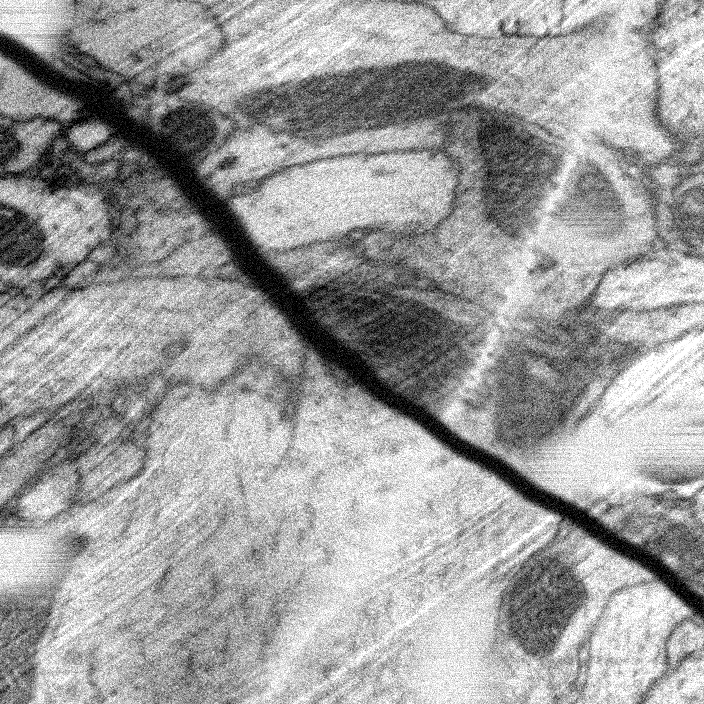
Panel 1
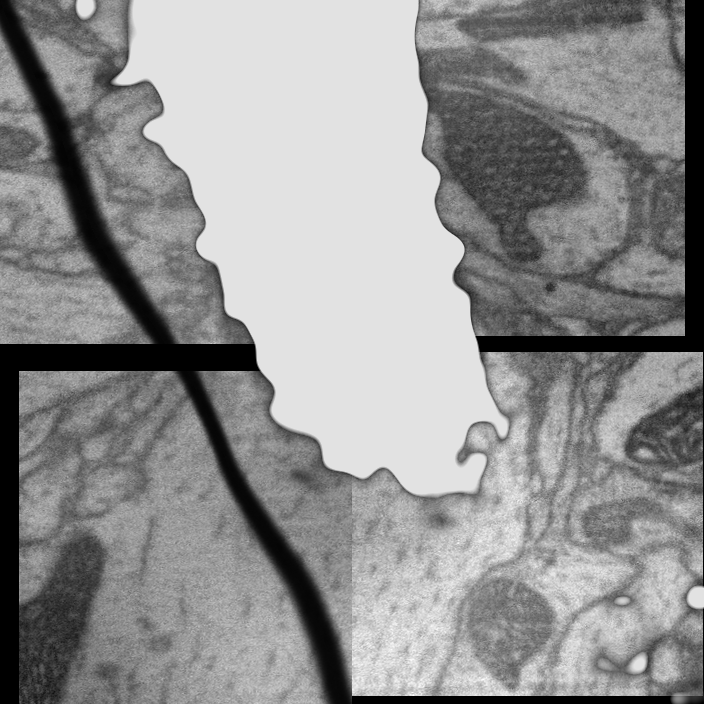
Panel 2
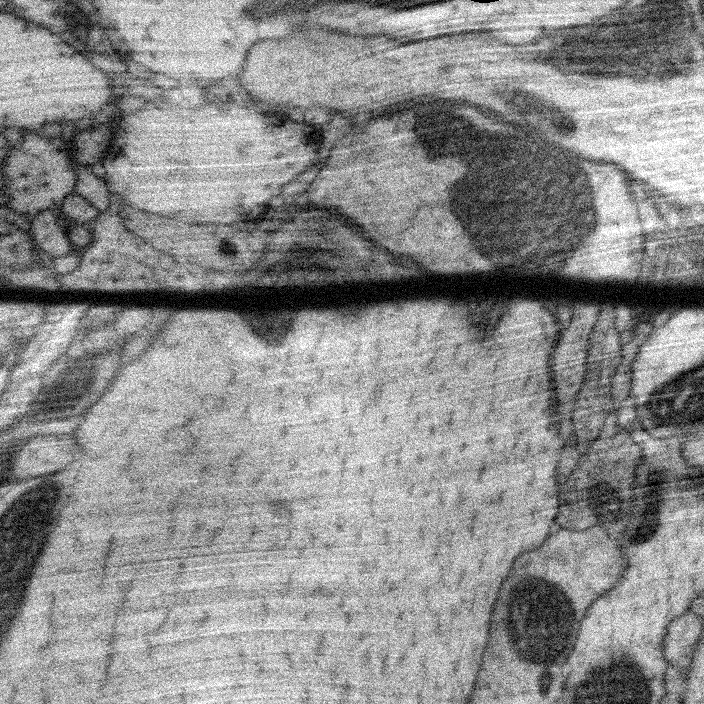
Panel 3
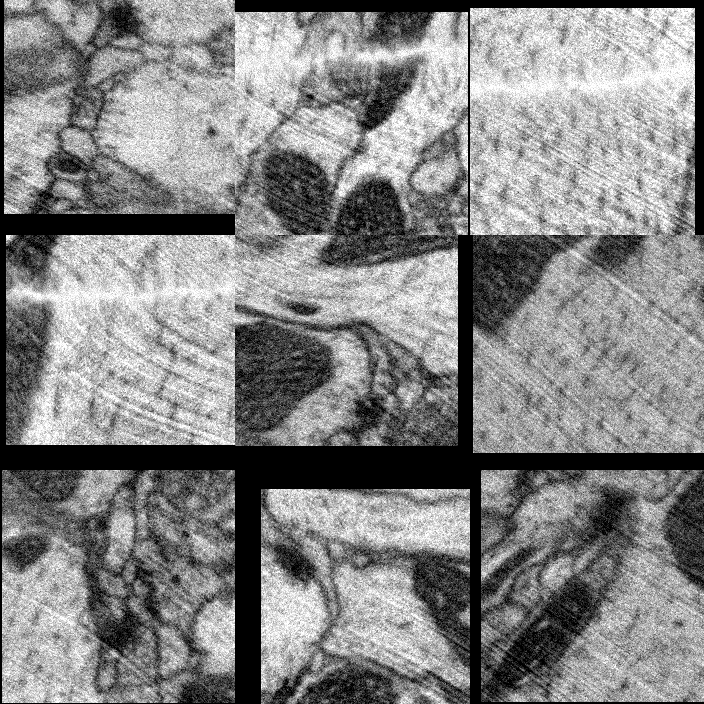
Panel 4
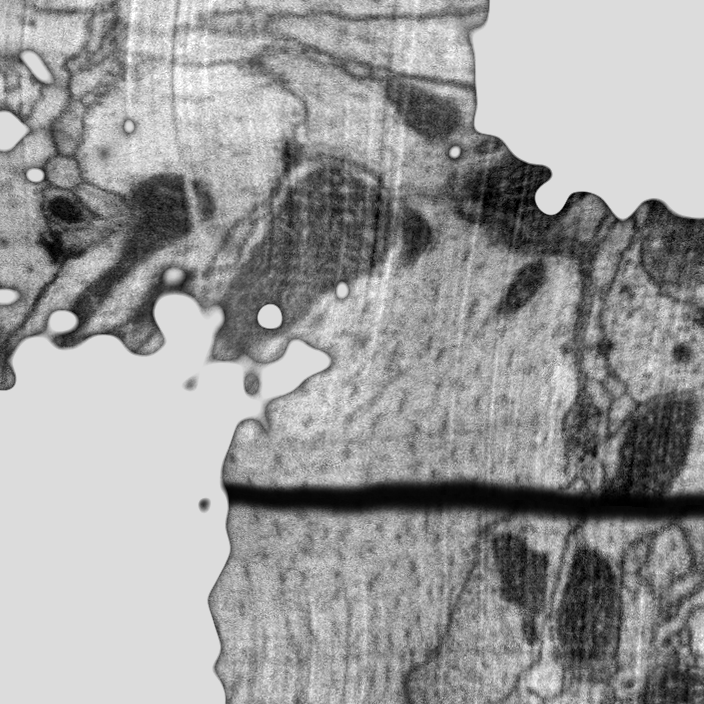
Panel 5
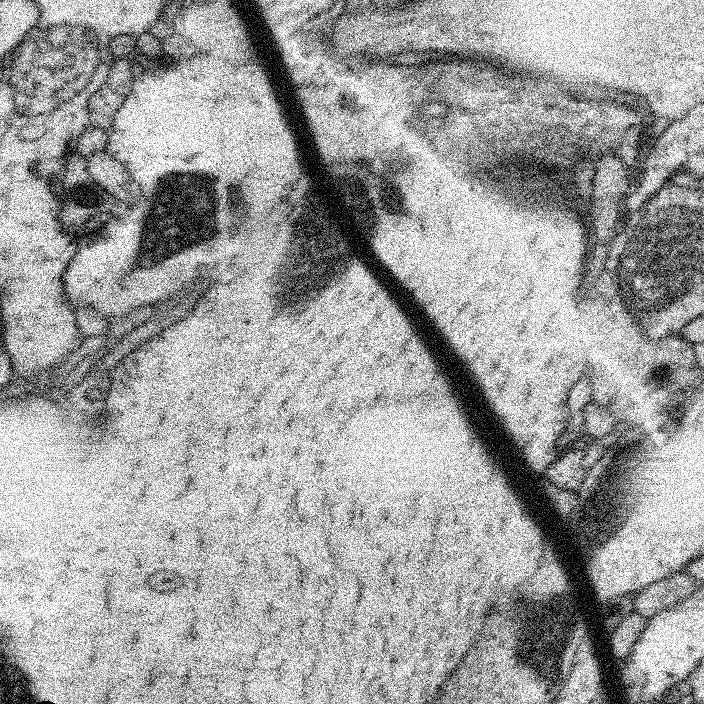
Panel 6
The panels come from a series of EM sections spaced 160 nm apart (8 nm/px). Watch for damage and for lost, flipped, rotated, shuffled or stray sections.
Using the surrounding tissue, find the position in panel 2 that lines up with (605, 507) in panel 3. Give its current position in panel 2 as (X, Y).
(589, 524)

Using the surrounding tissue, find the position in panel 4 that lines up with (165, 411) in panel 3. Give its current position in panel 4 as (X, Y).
(629, 668)

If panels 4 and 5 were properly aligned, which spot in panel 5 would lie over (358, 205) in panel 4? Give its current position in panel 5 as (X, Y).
(580, 607)

